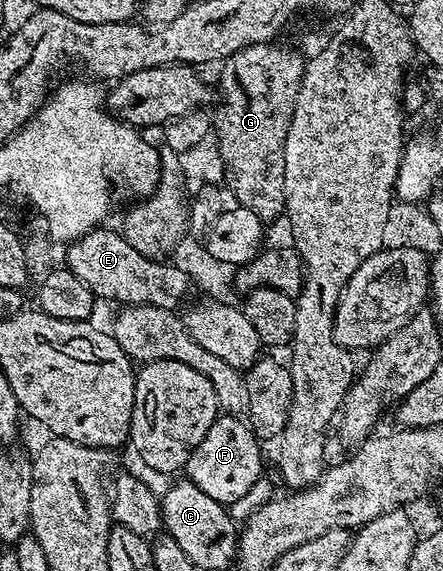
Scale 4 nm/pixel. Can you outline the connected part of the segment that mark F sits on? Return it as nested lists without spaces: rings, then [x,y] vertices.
[[[221,415],[203,435],[203,443],[191,451],[183,470],[184,476],[199,491],[211,495],[221,505],[232,507],[240,497],[245,497],[261,477],[262,442],[240,416]]]

